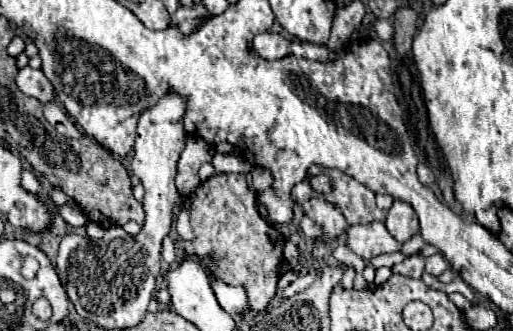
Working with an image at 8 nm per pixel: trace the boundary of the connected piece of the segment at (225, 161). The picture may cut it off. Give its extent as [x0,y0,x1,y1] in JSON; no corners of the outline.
[211,153,251,173]

